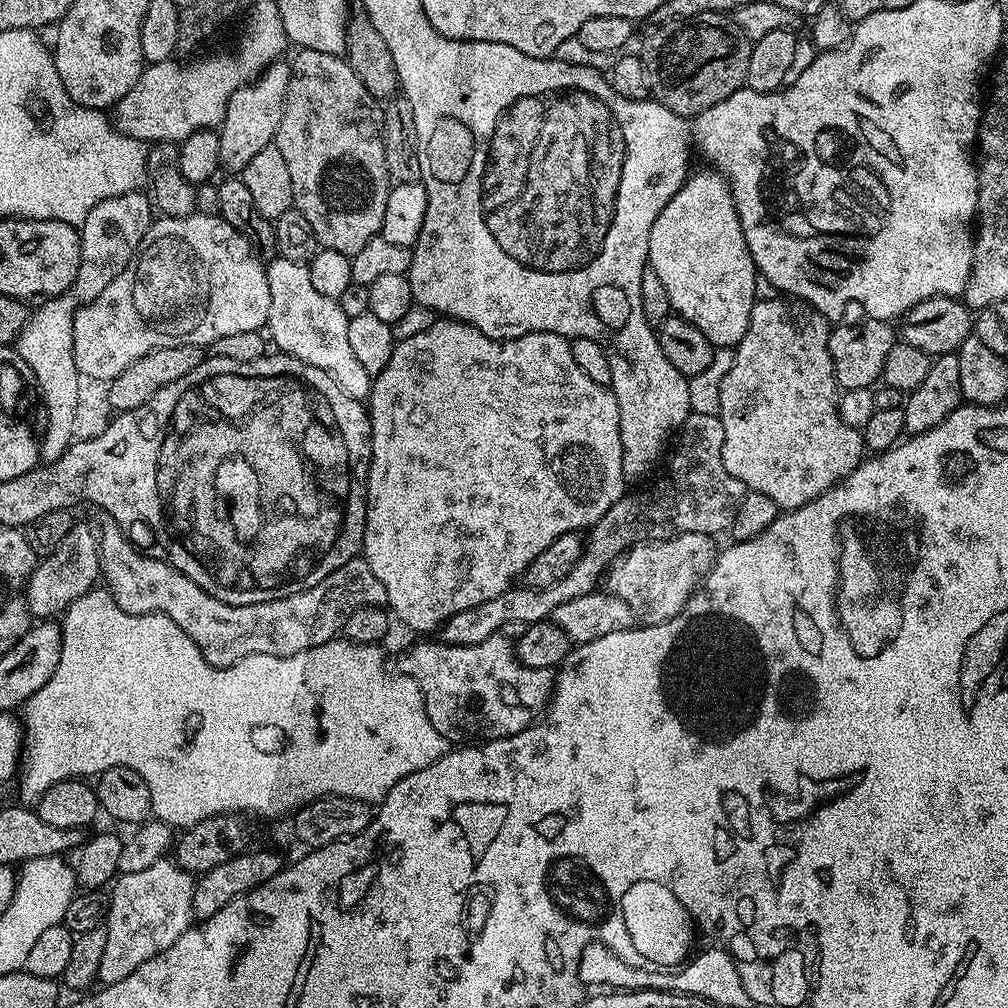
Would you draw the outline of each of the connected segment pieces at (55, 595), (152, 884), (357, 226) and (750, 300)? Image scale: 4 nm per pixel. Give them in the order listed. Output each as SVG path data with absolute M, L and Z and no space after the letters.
M73 523L70 534L62 538L59 546L49 556L37 563L26 581L28 611L36 618L56 618L69 608L82 594L97 587L100 575L100 538L95 527Z
M172 858L150 862L146 870L138 870L134 874L117 875L110 888L110 910L106 924L111 930L106 934L107 954L103 956L98 977L101 985L122 982L122 978L126 978L126 974L134 974L134 970L138 970L142 962L150 962L150 958L162 954L162 950L170 950L170 946L174 946L174 942L182 938L185 930L194 923L192 907L196 881L197 877L193 873L179 868Z
M309 48L299 49L295 54L297 56L291 57L290 60L292 77L290 78L290 86L286 90L282 122L276 131L274 143L278 150L282 150L282 158L286 158L286 167L290 170L290 182L294 186L293 205L302 214L302 218L306 218L306 222L310 222L310 230L314 230L317 245L320 248L338 250L338 254L353 256L358 254L358 250L362 250L362 246L366 246L366 242L370 242L370 238L380 234L382 217L386 215L386 198L390 187L390 177L386 170L384 151L380 141L380 123L384 117L382 104L370 94L370 90L366 90L366 86L362 86L362 78L358 78L358 74L348 65L344 56L322 54L322 50L310 50Z
M693 171L678 190L678 194L674 194L670 202L666 202L662 214L654 218L654 226L650 230L648 268L658 274L662 286L666 286L666 294L675 315L698 326L698 330L702 330L702 334L706 334L706 338L710 338L710 342L717 349L735 349L746 334L746 326L750 326L750 310L757 302L755 280L758 273L754 258L746 246L732 189L719 172L707 171Z

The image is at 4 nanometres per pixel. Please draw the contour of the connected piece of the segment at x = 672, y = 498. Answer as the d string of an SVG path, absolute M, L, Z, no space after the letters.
M689 412L675 441L676 449L674 444L672 457L671 452L667 457L668 469L664 476L658 477L649 488L640 488L637 492L625 491L618 502L614 502L614 506L610 506L610 510L598 518L598 522L587 533L584 552L566 578L558 578L554 586L541 588L513 586L498 594L498 598L490 598L490 602L470 606L470 610L462 610L462 614L454 614L454 618L450 618L438 630L439 643L474 646L497 635L504 622L518 620L537 624L539 620L549 619L552 612L563 603L597 591L599 584L596 583L605 579L608 565L635 544L647 544L649 540L669 540L672 536L687 532L707 536L716 532L727 533L734 522L734 514L738 514L738 506L746 489L742 482L738 482L738 478L730 474L730 470L726 470L722 462L723 441L724 431L719 415Z

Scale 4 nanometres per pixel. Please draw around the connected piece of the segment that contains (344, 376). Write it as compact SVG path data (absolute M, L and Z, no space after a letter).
M277 255L266 264L266 282L270 286L270 314L267 335L285 356L297 356L302 362L330 374L350 398L364 402L372 395L374 377L358 363L350 346L349 319L337 301L318 294L310 282L307 263L290 262Z

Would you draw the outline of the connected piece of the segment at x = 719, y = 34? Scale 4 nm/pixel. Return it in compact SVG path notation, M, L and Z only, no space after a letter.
M707 12L675 26L660 26L655 30L657 32L645 38L644 45L638 49L638 55L650 82L651 99L666 106L666 110L685 118L695 118L747 85L753 41L737 26L735 19L719 12Z

